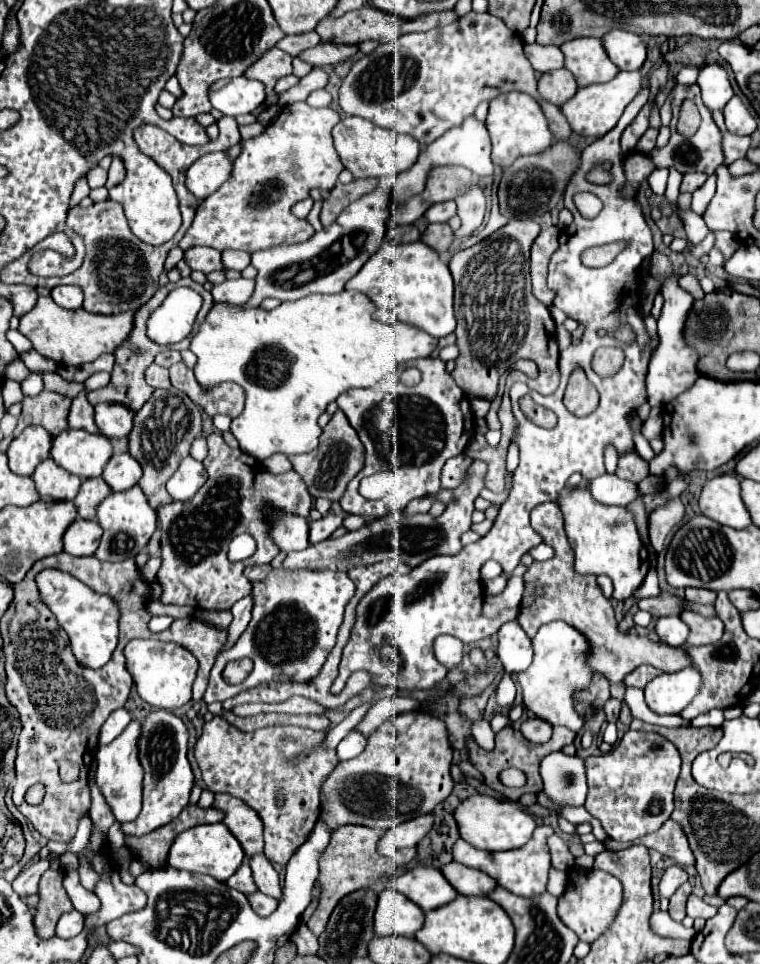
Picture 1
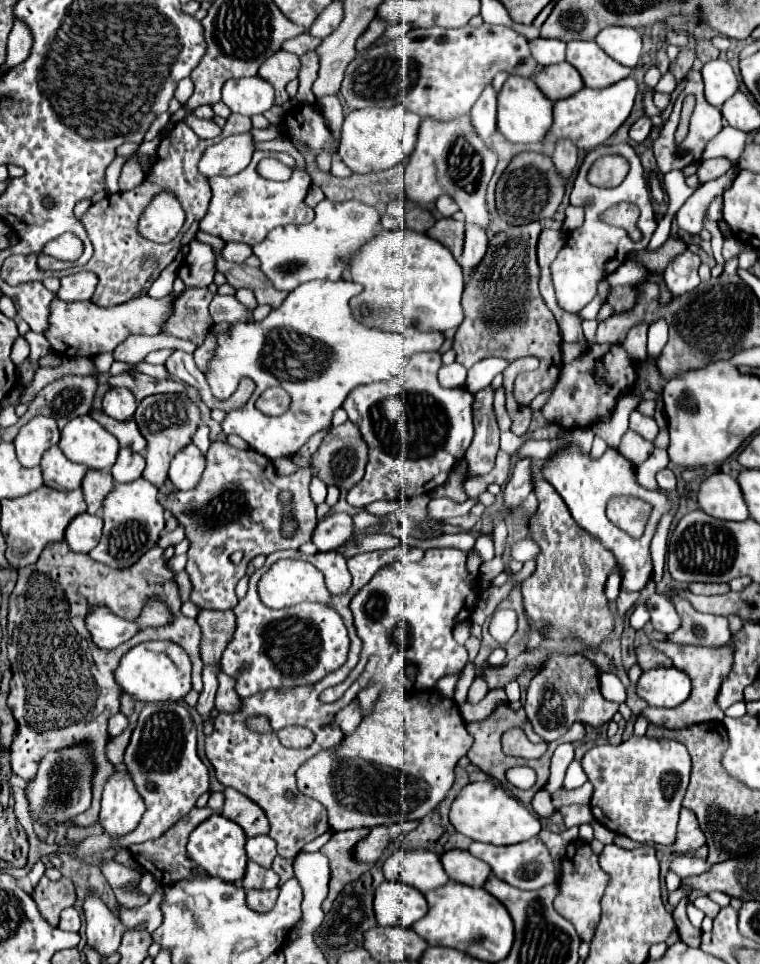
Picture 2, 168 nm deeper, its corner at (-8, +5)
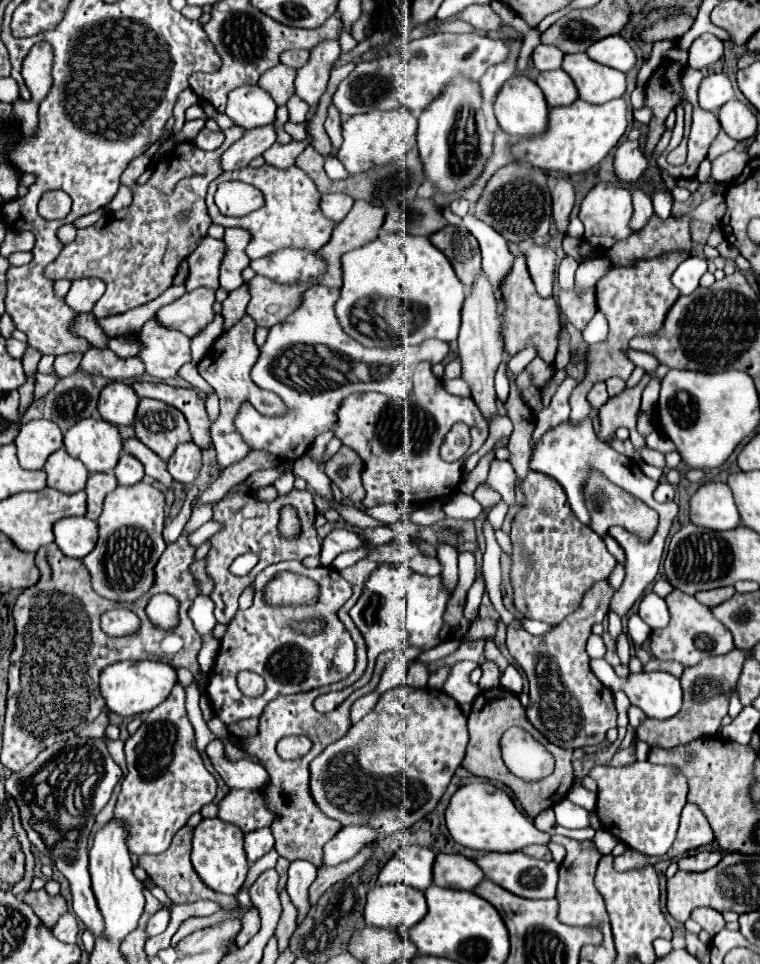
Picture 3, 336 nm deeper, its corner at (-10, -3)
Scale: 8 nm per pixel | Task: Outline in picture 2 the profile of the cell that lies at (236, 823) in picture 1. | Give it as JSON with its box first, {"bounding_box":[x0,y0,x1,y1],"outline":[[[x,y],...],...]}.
{"bounding_box":[222,787,270,837],"outline":[[[230,787],[224,789],[224,795],[226,795],[226,801],[224,801],[222,815],[226,819],[238,823],[248,837],[258,837],[258,835],[270,833],[268,819],[254,801],[250,801],[246,795],[242,795]]]}

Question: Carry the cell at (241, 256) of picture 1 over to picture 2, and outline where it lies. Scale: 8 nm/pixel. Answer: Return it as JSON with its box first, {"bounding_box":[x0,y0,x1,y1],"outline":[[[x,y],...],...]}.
{"bounding_box":[222,243,252,263],"outline":[[[228,243],[222,251],[222,255],[232,263],[244,263],[252,255],[252,247],[244,243]]]}

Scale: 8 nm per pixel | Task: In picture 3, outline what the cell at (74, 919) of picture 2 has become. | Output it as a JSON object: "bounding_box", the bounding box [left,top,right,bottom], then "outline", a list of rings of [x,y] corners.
{"bounding_box":[52,913,78,943],"outline":[[[64,913],[58,923],[52,927],[52,933],[58,941],[62,943],[76,943],[76,937],[78,937],[78,923],[76,923],[76,917],[72,913]]]}

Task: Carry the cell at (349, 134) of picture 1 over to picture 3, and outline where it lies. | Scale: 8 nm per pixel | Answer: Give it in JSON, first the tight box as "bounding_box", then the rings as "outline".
{"bounding_box":[336,107,416,175],"outline":[[[400,107],[392,111],[370,111],[366,115],[352,115],[342,125],[344,143],[338,149],[336,157],[348,169],[350,175],[364,173],[376,165],[388,165],[408,153],[408,149],[416,143],[416,119],[414,115]]]}

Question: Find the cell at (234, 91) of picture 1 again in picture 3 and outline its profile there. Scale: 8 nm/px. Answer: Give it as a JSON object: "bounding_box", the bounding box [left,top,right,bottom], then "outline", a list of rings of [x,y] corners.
{"bounding_box":[226,85,276,129],"outline":[[[258,85],[238,87],[228,97],[226,115],[234,121],[234,125],[240,125],[244,129],[254,129],[274,123],[276,119],[274,113],[276,113],[276,103]]]}

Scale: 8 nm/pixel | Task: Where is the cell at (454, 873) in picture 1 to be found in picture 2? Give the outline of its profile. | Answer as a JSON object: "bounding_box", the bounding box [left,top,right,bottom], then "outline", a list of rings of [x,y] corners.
{"bounding_box":[440,849,492,887],"outline":[[[460,849],[448,851],[440,857],[440,861],[452,881],[458,881],[470,887],[484,887],[486,879],[492,875],[490,865],[472,857],[468,851],[460,851]]]}

